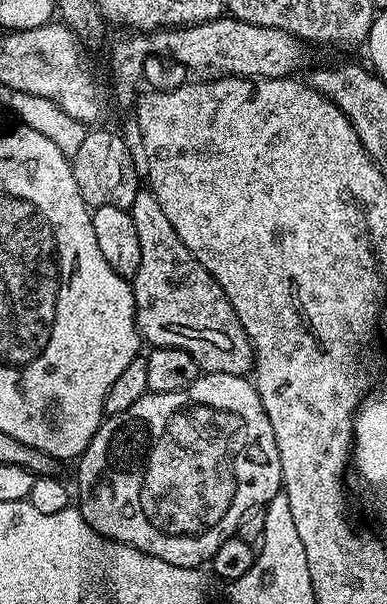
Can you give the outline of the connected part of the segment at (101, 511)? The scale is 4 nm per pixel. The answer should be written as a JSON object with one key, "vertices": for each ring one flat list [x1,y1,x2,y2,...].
{"vertices":[[200,373,199,379,193,384,189,384,187,389,178,390,177,392,161,392,160,394,146,393,141,400,137,400,137,404,133,404,133,408,125,408,125,412,120,414,112,414,104,417,103,423,99,425,99,430,93,436,93,440,88,444,85,453,80,454,77,459,79,465,79,494,77,490,77,513,83,517,83,522,89,524,91,530,95,530,99,535,111,538,120,546,132,546,141,552,145,552,149,556,153,556,157,562,165,564,177,564,181,568,199,568,210,563,211,557,217,552,217,548,221,548,221,544,225,544,225,540,235,537,235,529,237,524,241,524,241,516,244,515,248,508,257,508,258,506,266,507,268,504,274,503,277,495,283,488,283,477,281,476,281,456,277,452,277,440,273,440,273,424,269,424,269,416,265,416,265,408,261,404,261,396,255,391,255,383,250,377,241,374,209,374]]}

